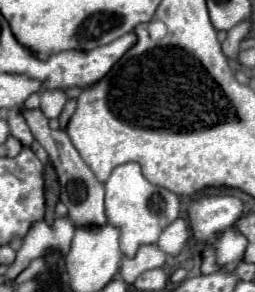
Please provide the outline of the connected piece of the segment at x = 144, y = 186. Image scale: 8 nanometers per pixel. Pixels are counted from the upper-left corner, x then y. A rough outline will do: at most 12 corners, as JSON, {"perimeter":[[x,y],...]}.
{"perimeter":[[136,162],[116,166],[106,218],[120,250],[154,244],[180,214],[178,196]]}

